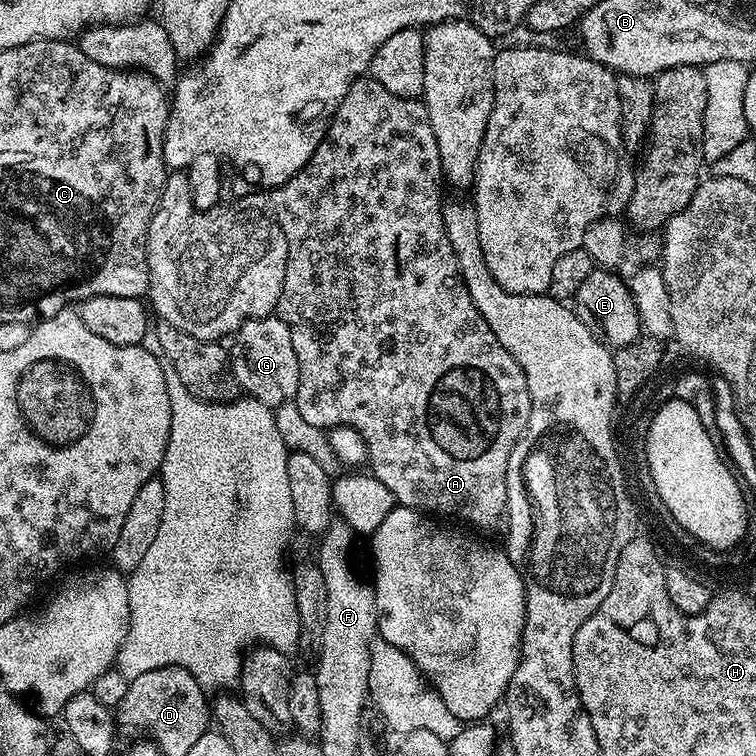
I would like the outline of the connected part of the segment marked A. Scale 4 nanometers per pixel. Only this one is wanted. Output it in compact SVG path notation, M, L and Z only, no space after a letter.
M368 74L353 82L350 90L346 90L340 105L327 121L326 134L322 138L322 142L314 150L312 157L306 162L306 166L302 170L298 170L298 174L294 174L294 178L290 178L279 188L271 189L270 192L272 212L276 215L278 226L282 226L282 234L286 234L286 246L288 247L288 261L286 262L284 285L280 291L278 316L289 327L290 336L293 338L294 351L298 358L298 370L300 371L300 385L298 386L294 403L307 422L325 430L334 427L353 427L354 430L358 431L362 438L365 439L368 447L367 463L370 467L372 466L370 468L371 475L376 476L378 482L382 482L382 486L386 486L386 490L390 490L394 494L397 505L414 508L425 514L441 512L444 516L461 516L466 523L473 524L476 528L496 528L499 524L501 527L505 523L508 514L506 466L510 462L510 454L514 450L514 446L519 442L521 434L528 426L532 399L530 398L530 390L526 386L526 374L522 374L522 366L518 366L518 362L514 362L514 358L506 350L506 346L502 346L502 342L498 342L498 338L494 338L493 331L486 324L486 319L482 318L482 314L475 309L474 303L471 302L470 294L467 293L466 286L463 284L462 274L459 273L454 250L451 249L450 241L446 236L446 227L443 226L440 184L442 185L442 173L440 171L440 159L438 158L438 144L434 138L434 130L430 126L430 118L428 117L428 111L424 108L423 99L390 94L390 90L386 90L386 86L382 86L382 82L372 79L371 75Z

